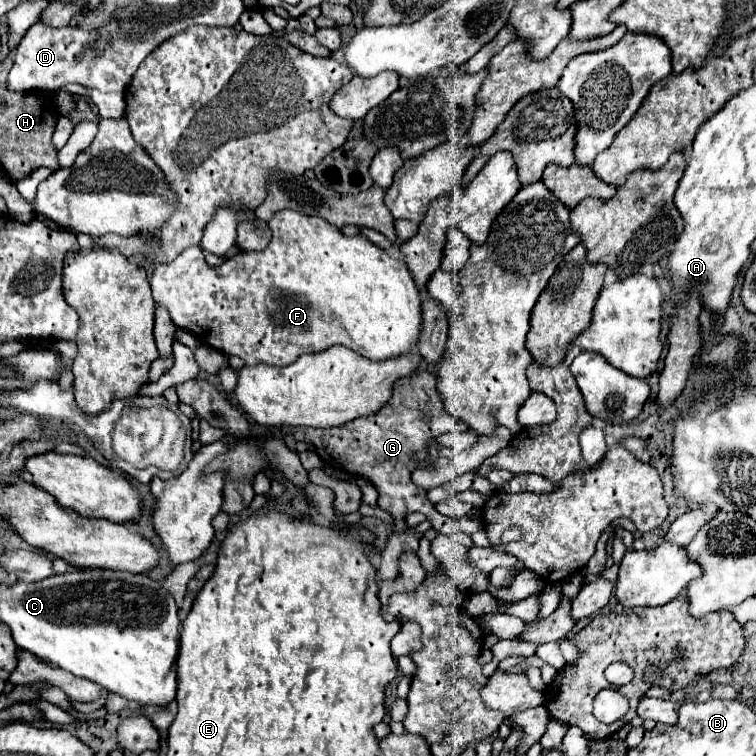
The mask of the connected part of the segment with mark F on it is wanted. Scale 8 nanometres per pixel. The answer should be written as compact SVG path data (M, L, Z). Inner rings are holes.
M281 209L279 213L275 213L275 217L269 221L269 227L271 227L273 237L271 237L271 243L261 253L237 253L235 257L227 259L219 267L211 267L203 259L203 253L201 253L199 247L189 247L175 261L171 261L169 265L157 265L155 271L153 271L153 277L151 277L153 299L169 309L171 319L179 329L185 329L185 331L193 333L199 341L203 341L203 345L209 345L213 349L221 349L219 353L223 353L227 357L231 357L231 355L241 357L245 361L245 365L265 363L265 365L285 367L285 365L291 365L303 353L325 351L333 345L345 345L345 347L353 349L355 353L359 353L367 359L373 359L373 361L405 355L405 353L415 349L417 339L419 339L419 331L421 331L421 297L419 297L419 289L415 287L415 281L413 281L413 277L411 277L411 273L409 273L409 269L407 269L407 265L401 257L391 255L389 251L373 245L361 233L353 235L353 237L347 237L339 229L335 229L335 225L331 225L329 221L323 221L321 217L295 213L293 209Z

